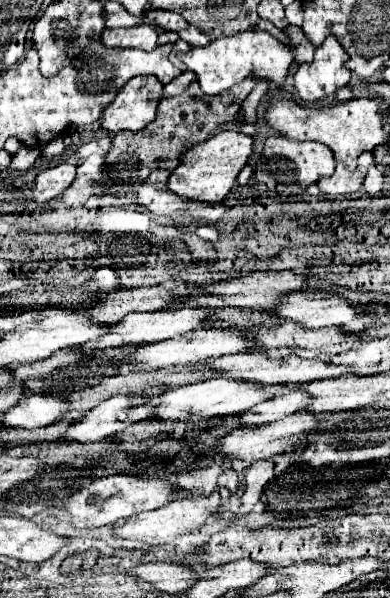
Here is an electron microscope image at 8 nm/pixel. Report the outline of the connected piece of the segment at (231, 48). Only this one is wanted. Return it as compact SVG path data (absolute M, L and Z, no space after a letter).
M248 30L226 38L214 38L206 46L192 46L186 54L178 54L178 58L186 64L188 70L196 74L198 84L206 94L220 94L250 74L254 74L256 78L272 80L276 88L282 86L288 74L288 66L294 60L294 54L286 44L278 42L272 34Z

